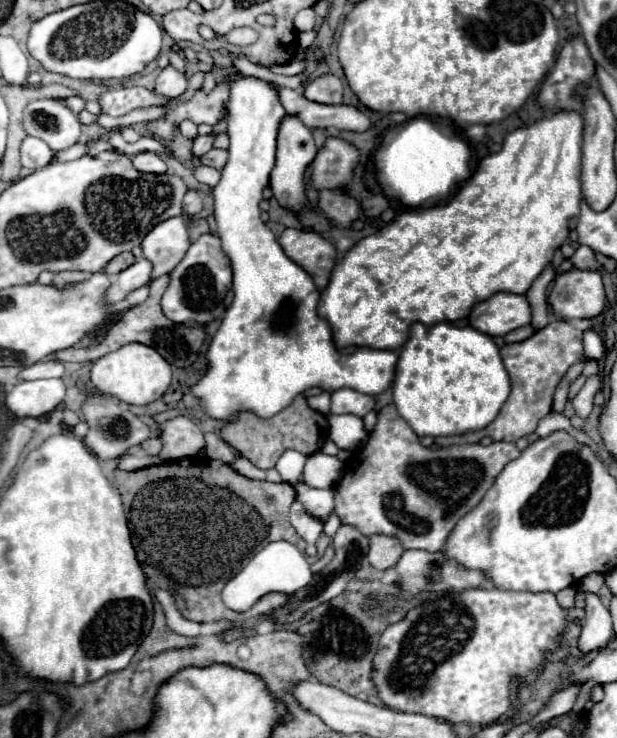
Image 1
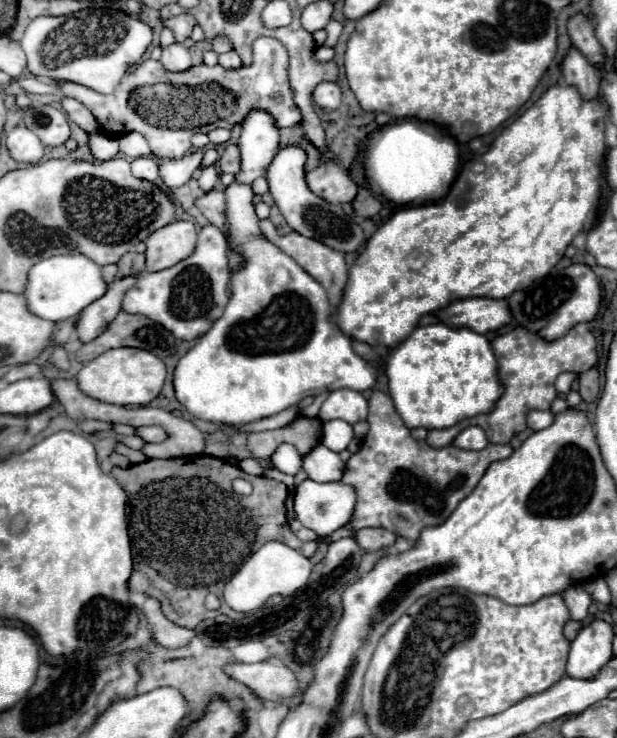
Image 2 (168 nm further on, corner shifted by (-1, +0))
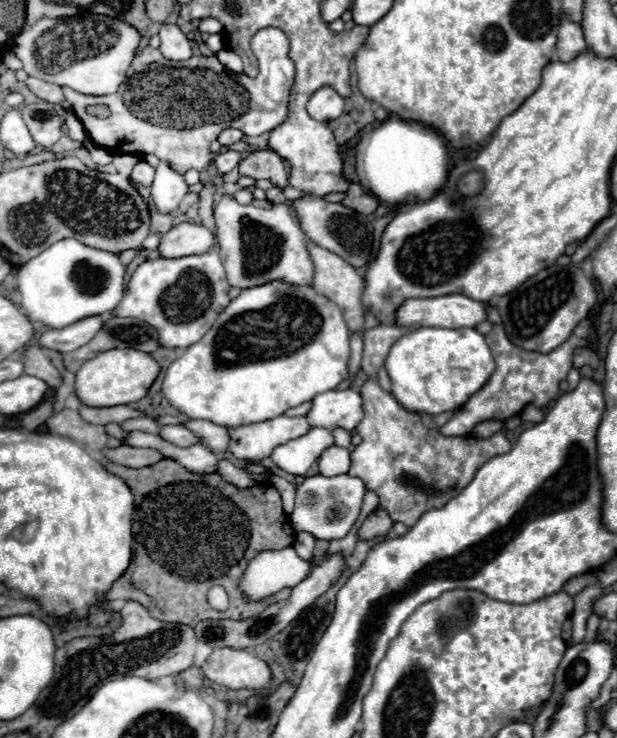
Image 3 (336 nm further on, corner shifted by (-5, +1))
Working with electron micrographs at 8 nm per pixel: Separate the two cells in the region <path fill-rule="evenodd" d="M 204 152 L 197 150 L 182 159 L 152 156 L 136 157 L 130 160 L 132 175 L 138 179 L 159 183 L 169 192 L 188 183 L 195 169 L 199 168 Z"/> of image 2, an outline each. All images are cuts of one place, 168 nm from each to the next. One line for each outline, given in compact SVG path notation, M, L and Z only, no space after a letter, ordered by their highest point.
M197 150L186 154L182 159L160 157L152 154L158 162L159 185L169 192L188 183L192 179L195 169L199 168L204 152Z
M153 156L130 160L132 175L138 179L159 183L158 162Z

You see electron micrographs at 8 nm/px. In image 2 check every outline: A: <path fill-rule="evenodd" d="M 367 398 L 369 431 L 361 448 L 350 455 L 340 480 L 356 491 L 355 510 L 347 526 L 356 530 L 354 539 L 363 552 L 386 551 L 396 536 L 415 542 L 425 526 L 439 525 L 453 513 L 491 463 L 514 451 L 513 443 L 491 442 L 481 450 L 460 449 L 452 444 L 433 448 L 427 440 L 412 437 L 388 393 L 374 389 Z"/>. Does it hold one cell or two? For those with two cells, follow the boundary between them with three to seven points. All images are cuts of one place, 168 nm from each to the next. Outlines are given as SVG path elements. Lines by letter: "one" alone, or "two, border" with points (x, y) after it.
A: two, border (356, 531), (365, 526), (383, 526), (396, 535)

